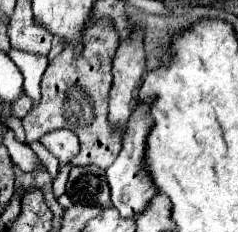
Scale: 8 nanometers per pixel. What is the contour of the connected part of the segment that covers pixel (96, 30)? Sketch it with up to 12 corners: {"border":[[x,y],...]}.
{"border":[[88,20],[80,58],[62,50],[42,100],[22,118],[26,144],[68,128],[76,166],[108,168],[120,138],[108,126],[118,32]]}

